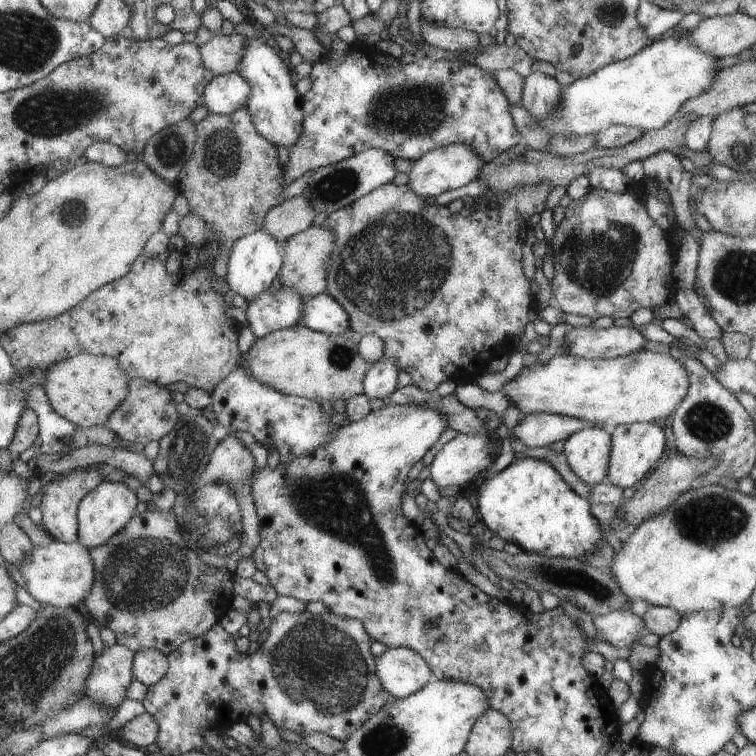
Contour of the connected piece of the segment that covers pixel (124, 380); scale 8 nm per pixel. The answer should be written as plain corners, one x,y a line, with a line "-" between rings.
80,353
58,361
44,376
43,390
47,403
59,417
80,428
104,425
111,413
128,393
129,378
114,359
102,355

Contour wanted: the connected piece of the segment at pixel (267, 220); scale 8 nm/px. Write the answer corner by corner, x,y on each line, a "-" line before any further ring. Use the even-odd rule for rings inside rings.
299,194
287,200
283,199
281,204
273,207
264,217
261,228
272,240
283,243
291,236
305,231
314,215
307,198

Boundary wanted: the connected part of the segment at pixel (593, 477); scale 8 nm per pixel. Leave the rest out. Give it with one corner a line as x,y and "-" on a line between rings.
591,426
569,436
563,444
562,454
575,476
593,487
607,476
611,451
610,429

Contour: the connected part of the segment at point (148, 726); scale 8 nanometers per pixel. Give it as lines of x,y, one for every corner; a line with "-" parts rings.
144,711
136,718
127,718
125,724
116,733
117,740
122,744
145,750
145,746
156,739
158,723

